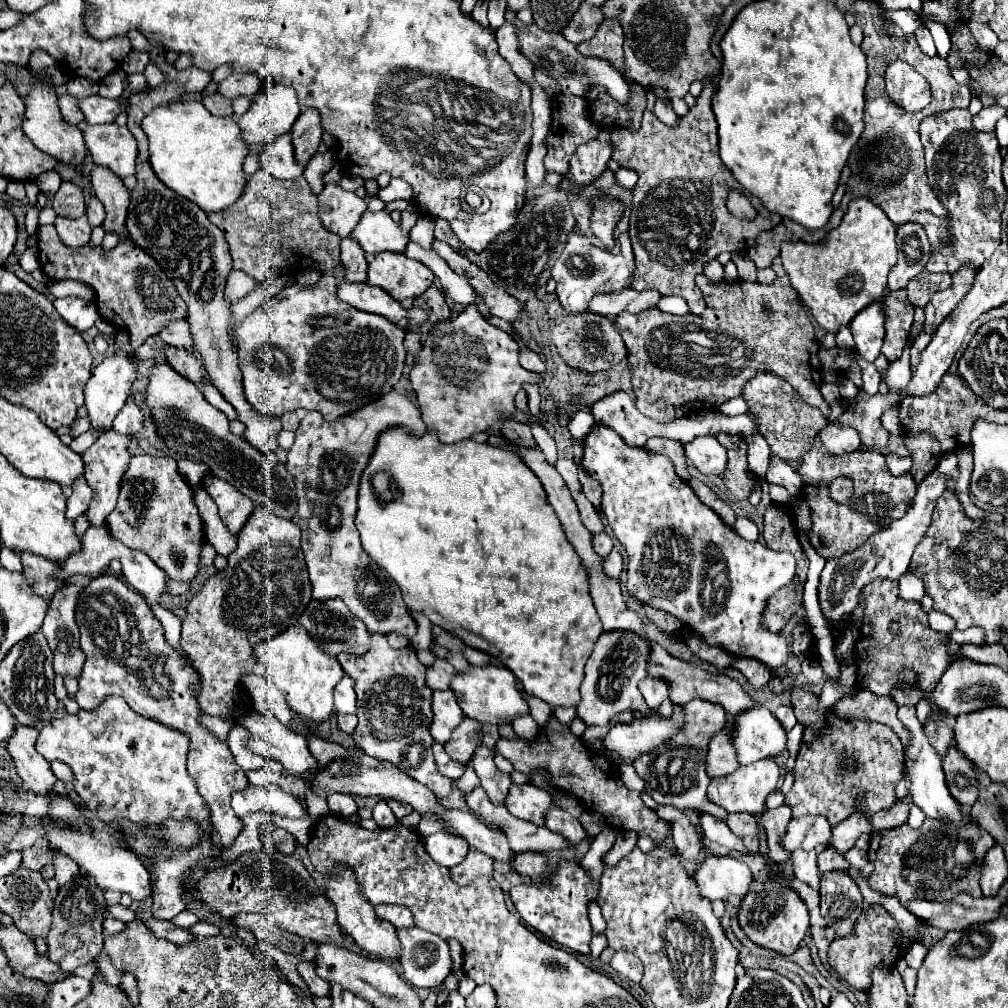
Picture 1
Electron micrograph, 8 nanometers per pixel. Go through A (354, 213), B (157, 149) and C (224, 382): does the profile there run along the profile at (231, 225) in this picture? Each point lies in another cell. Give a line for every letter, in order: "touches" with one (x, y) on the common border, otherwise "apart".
A: touches (322, 220)
B: touches (235, 203)
C: touches (224, 239)

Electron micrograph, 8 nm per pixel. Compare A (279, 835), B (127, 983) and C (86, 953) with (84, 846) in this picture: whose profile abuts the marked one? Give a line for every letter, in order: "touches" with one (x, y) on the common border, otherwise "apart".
A: apart
B: apart
C: touches (93, 878)

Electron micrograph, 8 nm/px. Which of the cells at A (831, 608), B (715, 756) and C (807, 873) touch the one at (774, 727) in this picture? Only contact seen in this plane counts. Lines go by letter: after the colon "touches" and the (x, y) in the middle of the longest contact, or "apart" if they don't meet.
A: apart
B: touches (734, 743)
C: apart

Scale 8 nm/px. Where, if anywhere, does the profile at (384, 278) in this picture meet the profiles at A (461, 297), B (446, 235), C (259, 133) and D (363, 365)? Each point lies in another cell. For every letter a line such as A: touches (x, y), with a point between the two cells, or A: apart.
A: touches (422, 263)
B: apart
C: apart
D: apart

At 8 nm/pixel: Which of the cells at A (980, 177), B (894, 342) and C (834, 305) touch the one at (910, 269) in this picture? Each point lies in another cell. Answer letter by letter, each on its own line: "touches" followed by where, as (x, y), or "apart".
A: touches (928, 260)
B: touches (896, 289)
C: touches (897, 257)

